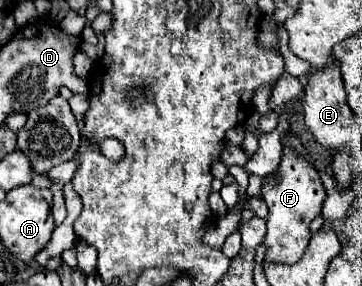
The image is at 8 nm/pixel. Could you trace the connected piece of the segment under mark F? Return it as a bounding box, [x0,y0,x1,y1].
[261,146,325,262]

